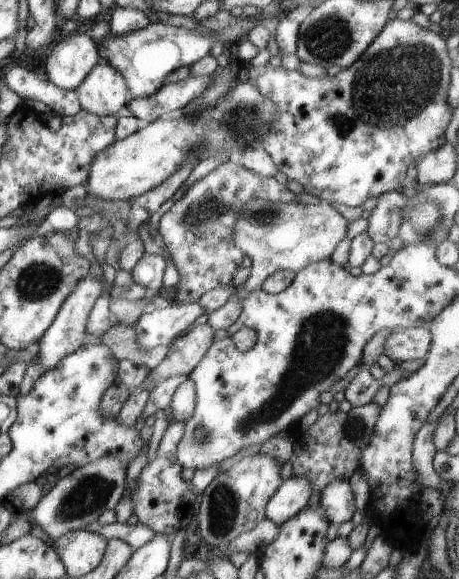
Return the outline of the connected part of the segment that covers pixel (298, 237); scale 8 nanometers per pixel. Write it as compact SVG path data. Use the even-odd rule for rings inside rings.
M250 198L239 207L235 215L236 219L231 225L231 240L243 255L251 259L251 266L249 276L241 286L241 290L231 295L224 305L207 315L205 323L214 332L218 329L227 329L240 313L241 299L252 290L260 290L266 276L274 273L274 270L290 270L296 273L310 262L328 258L344 237L348 223L324 200L316 204L299 204Z

